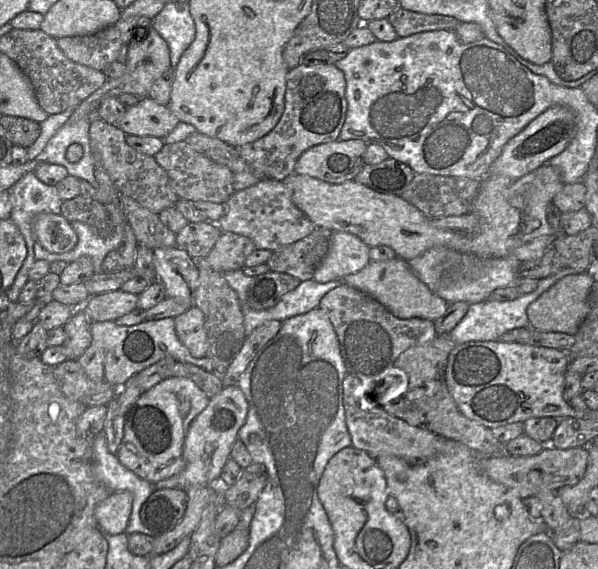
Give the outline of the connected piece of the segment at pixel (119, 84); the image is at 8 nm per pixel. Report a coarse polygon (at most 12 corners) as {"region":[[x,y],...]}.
{"region":[[150,27],[128,45],[124,74],[87,97],[68,119],[87,118],[107,97],[148,97],[171,66],[166,41]]}

